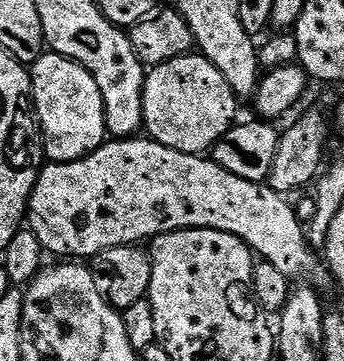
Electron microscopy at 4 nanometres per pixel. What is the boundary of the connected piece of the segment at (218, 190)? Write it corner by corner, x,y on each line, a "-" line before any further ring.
149,136
107,140
96,152
75,162
43,165
30,193
28,226
40,240
43,251
47,255
59,254
57,257
62,260
89,260
108,248
142,244
145,238
153,240
173,230
215,230
236,236
259,259
280,268
286,278
302,278
298,280
305,280
315,288
322,288
326,278
328,282
327,267
306,241
304,223
297,218
296,210
285,203
283,195
277,194
268,184
232,176
228,168
220,168
220,164
209,157
185,154

